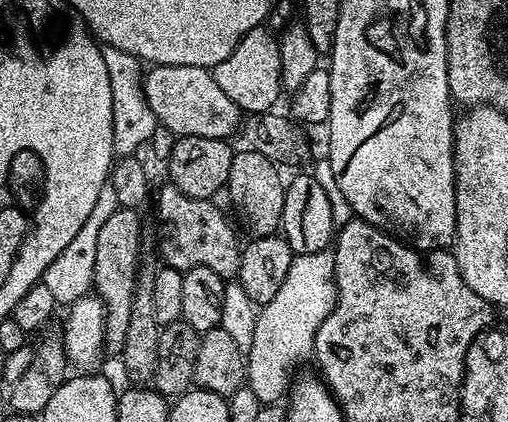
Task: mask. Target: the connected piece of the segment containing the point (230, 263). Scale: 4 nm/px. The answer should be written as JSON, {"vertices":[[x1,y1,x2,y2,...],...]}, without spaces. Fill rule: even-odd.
{"vertices":[[164,185,164,188,156,195,156,211,160,214,160,251,165,255,165,260,174,261,177,271,189,271,195,267,214,269,225,281,239,276,240,253,242,250,241,240,236,240,236,231,228,224,228,219,215,207,212,199,195,199,186,197,177,187]]}

